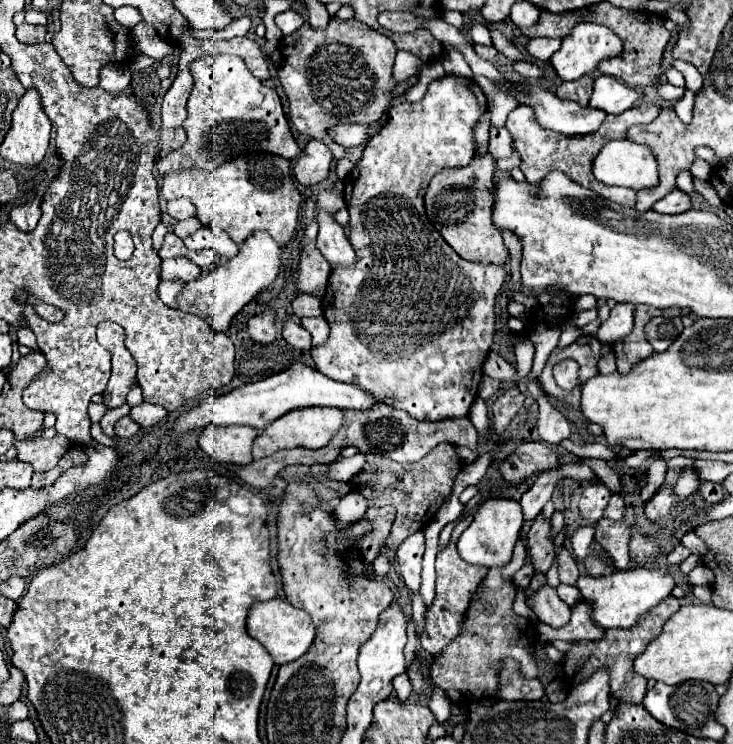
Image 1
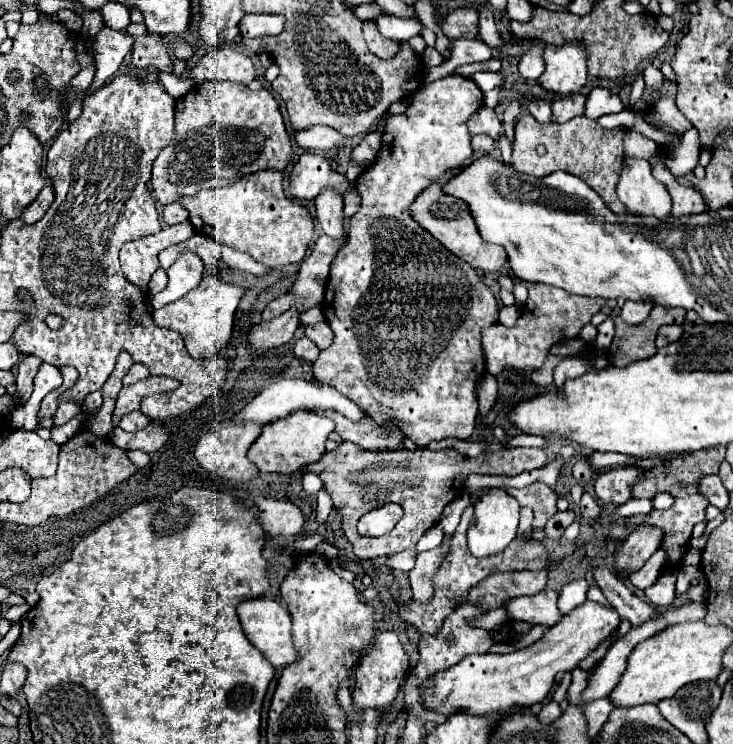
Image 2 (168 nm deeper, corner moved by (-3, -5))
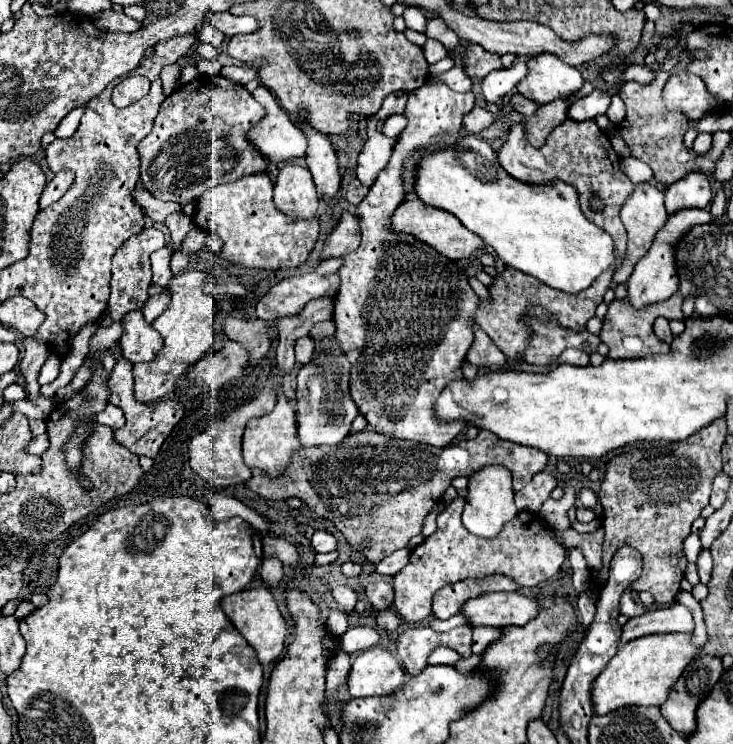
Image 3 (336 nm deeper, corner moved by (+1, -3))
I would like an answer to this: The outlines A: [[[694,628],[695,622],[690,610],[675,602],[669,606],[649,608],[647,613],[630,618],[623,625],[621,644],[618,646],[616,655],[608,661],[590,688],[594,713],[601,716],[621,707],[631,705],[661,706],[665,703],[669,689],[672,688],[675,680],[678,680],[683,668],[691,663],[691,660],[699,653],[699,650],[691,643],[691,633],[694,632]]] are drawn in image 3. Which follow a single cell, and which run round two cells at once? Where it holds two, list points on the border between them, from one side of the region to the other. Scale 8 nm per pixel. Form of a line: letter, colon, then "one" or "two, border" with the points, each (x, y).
A: two, border (690, 634), (681, 631), (645, 634), (621, 643)

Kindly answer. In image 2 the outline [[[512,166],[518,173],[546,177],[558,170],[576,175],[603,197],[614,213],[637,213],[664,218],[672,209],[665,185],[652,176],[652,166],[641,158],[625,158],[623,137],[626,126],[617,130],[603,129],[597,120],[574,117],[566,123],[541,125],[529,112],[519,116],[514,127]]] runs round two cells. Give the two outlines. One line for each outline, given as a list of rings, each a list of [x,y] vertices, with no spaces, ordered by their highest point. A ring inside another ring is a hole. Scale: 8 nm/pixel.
[[[527,112],[517,118],[514,132],[511,164],[518,173],[541,178],[558,170],[567,171],[582,179],[603,197],[604,204],[611,211],[618,214],[627,212],[615,188],[625,160],[623,137],[627,133],[626,126],[619,126],[617,130],[603,129],[597,120],[586,116],[574,117],[566,123],[541,125]]]
[[[625,158],[615,188],[627,212],[658,218],[670,214],[670,194],[665,185],[652,175],[652,166],[646,159]]]

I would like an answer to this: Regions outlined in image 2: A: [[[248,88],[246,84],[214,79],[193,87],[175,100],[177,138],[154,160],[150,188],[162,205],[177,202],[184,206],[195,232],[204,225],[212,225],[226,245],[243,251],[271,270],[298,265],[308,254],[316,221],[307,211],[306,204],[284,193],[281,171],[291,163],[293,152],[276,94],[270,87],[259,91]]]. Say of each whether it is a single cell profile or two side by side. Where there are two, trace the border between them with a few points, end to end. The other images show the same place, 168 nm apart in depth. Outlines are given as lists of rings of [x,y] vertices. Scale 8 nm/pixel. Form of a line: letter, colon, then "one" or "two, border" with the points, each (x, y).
A: two, border (280, 171), (257, 170), (229, 184), (202, 188), (190, 195), (182, 194), (177, 202)

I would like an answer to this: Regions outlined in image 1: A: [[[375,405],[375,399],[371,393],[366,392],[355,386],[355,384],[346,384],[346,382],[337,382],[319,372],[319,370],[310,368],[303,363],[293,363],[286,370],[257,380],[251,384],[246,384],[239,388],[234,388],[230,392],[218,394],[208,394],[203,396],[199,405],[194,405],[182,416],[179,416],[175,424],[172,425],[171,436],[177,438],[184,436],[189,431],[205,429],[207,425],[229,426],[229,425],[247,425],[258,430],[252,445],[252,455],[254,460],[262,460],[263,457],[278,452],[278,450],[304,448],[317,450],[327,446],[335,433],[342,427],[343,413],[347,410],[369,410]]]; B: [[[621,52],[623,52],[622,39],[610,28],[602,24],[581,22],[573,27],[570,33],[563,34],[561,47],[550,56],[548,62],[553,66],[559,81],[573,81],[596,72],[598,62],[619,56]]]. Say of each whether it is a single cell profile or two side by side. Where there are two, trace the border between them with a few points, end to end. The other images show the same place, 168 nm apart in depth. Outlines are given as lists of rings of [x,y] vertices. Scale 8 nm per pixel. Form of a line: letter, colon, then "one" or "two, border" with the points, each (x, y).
A: two, border (344, 410), (338, 407), (319, 405), (299, 407), (277, 417), (259, 432)
B: one

